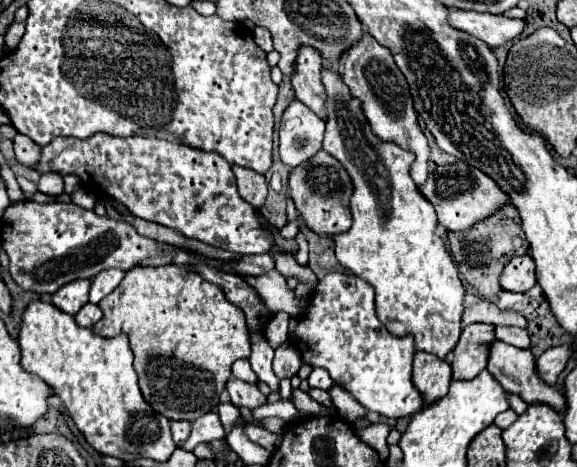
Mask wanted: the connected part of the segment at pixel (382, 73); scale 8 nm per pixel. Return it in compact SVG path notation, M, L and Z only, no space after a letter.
M364 30L360 42L350 48L350 56L344 64L342 78L350 86L352 96L362 100L362 110L364 110L374 134L388 142L396 142L398 146L412 150L416 154L416 162L410 168L410 176L416 184L424 184L428 178L428 166L426 166L428 152L430 152L428 140L418 126L418 116L412 106L408 82L406 82L404 74L400 72L400 68L396 66L392 52L388 48L380 46L380 42L376 42L376 38L372 38L368 34L368 30Z

